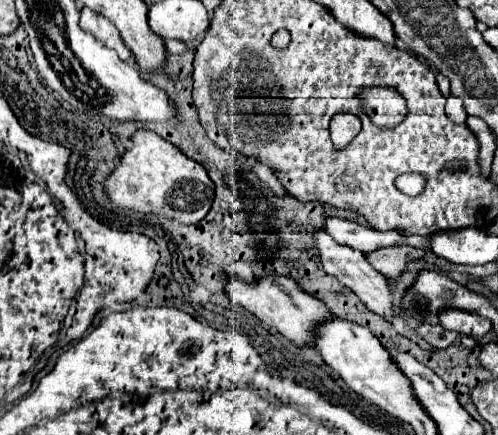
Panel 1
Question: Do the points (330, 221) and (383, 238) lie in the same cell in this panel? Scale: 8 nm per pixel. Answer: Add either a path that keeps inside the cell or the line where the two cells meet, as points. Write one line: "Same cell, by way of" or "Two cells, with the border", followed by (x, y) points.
Same cell, by way of (347, 236)

